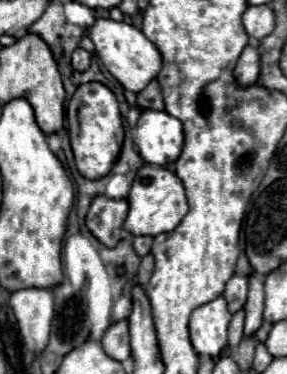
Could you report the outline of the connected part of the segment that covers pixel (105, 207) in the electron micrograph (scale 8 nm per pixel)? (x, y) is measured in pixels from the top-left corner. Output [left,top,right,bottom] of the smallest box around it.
[87,195,127,247]

